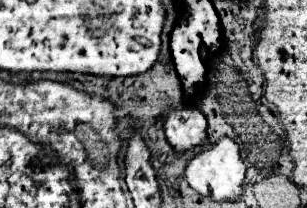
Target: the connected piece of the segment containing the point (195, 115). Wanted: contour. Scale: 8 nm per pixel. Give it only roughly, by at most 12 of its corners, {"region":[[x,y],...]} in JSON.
{"region":[[180,104],[164,118],[180,154],[204,146],[208,124],[198,106]]}

